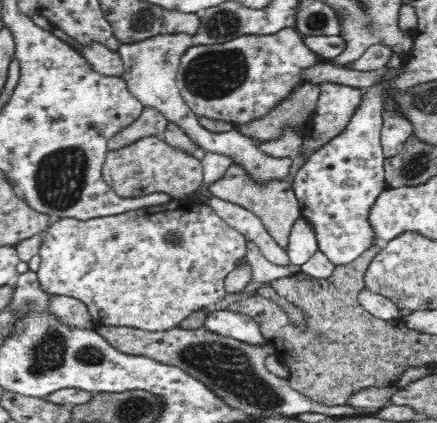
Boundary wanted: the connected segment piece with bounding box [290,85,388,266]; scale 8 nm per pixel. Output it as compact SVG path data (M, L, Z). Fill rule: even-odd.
M377 85L364 90L361 103L344 130L313 152L290 181L300 203L301 217L312 224L318 250L335 266L346 266L372 246L382 245L370 223L370 208L388 188L384 168L386 157L381 146L383 88L384 85Z

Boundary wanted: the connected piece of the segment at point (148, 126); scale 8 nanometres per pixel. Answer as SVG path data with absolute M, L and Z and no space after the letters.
M145 106L132 124L125 126L109 140L109 150L124 148L124 146L134 144L139 138L160 136L166 130L168 121L158 109Z

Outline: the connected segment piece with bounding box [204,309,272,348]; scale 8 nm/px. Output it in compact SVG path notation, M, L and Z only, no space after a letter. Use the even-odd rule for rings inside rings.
M230 309L211 312L206 317L206 326L204 327L209 331L235 338L250 346L264 348L264 346L272 345L271 342L266 340L260 325L252 316L244 313L234 313Z

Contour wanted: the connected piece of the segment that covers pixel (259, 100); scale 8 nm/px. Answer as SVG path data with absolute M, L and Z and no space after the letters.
M294 28L277 34L245 35L225 44L198 46L187 51L177 70L177 87L197 117L222 120L234 126L246 126L268 116L280 102L288 100L303 83L305 70L321 64L323 59L309 50L303 37Z

